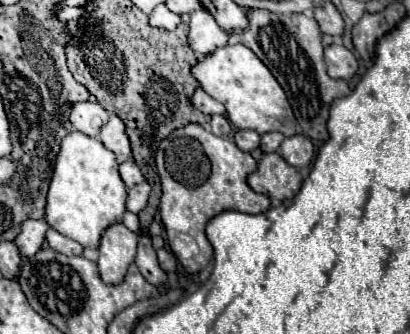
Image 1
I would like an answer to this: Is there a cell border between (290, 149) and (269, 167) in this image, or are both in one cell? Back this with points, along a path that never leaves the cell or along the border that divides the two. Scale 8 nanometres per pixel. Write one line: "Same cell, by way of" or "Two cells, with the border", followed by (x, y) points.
Two cells, with the border (278, 152), (289, 165), (293, 165), (293, 167), (303, 171)

